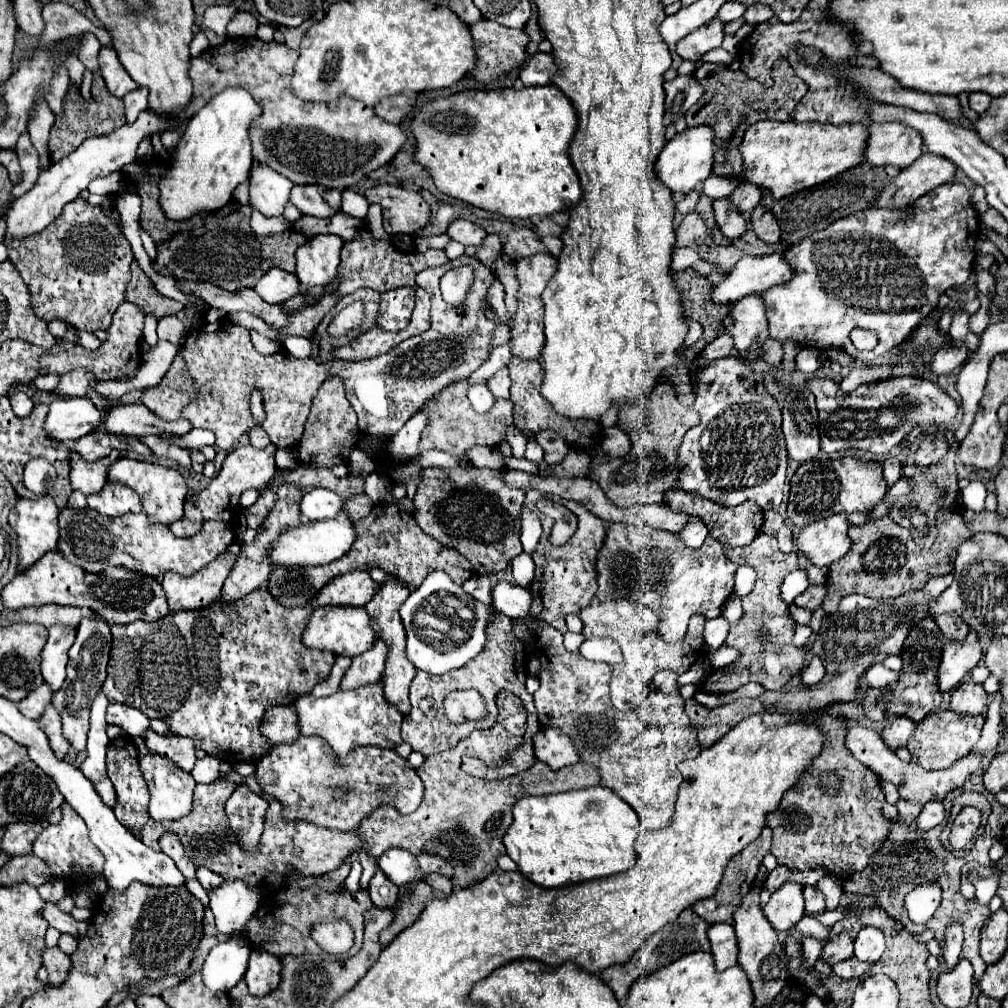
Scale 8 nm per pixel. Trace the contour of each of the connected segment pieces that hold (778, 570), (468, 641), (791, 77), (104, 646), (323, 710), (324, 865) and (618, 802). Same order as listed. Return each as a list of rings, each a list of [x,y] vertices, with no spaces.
[[[759,533],[755,541],[751,541],[747,547],[735,547],[727,549],[727,557],[735,561],[737,565],[751,565],[757,571],[757,581],[753,587],[753,593],[749,593],[743,599],[743,617],[737,625],[729,629],[727,645],[741,651],[741,659],[735,661],[727,669],[713,671],[703,689],[713,693],[723,691],[735,691],[745,683],[759,683],[767,691],[779,691],[789,679],[797,677],[803,669],[807,649],[793,645],[793,633],[795,633],[795,621],[787,615],[787,603],[779,597],[781,583],[785,575],[797,569],[797,553],[781,553],[777,547],[777,539],[765,533]]]
[[[441,571],[431,573],[399,607],[401,623],[407,631],[407,659],[429,675],[443,675],[451,669],[463,667],[485,643],[485,621],[493,613],[491,605],[483,605],[451,583]]]
[[[780,57],[771,69],[771,77],[778,85],[763,87],[759,83],[751,83],[747,75],[741,71],[731,71],[723,63],[705,63],[697,67],[695,79],[703,85],[703,97],[695,107],[685,113],[687,127],[707,125],[715,133],[715,159],[713,159],[713,173],[735,177],[741,171],[741,155],[737,151],[743,131],[761,121],[761,119],[775,119],[775,121],[791,121],[791,109],[803,99],[807,93],[807,83],[795,73],[786,57]]]
[[[83,619],[77,631],[77,639],[69,649],[69,663],[67,663],[67,679],[59,691],[53,693],[53,707],[59,711],[63,721],[63,737],[73,747],[75,755],[85,753],[87,733],[89,733],[89,709],[91,699],[95,699],[95,691],[101,689],[105,679],[105,667],[109,661],[111,649],[111,631],[109,623],[103,619]]]
[[[383,685],[359,687],[355,691],[337,691],[331,697],[313,697],[311,693],[301,695],[295,703],[297,725],[301,735],[317,735],[329,743],[337,757],[345,757],[357,745],[375,745],[381,749],[395,749],[401,743],[401,721],[403,715],[397,707],[391,707],[383,697]]]
[[[219,777],[211,785],[197,785],[191,813],[179,821],[167,823],[155,823],[153,819],[149,819],[141,829],[141,841],[153,849],[159,849],[159,837],[167,831],[175,833],[185,847],[185,855],[193,861],[197,869],[207,867],[213,873],[219,873],[225,881],[243,879],[249,887],[259,887],[261,883],[265,883],[267,873],[263,871],[273,871],[277,875],[323,875],[337,869],[351,855],[351,851],[355,851],[355,835],[351,835],[351,831],[331,831],[303,821],[287,823],[281,817],[283,807],[277,801],[271,801],[265,813],[265,829],[259,847],[255,851],[239,847],[225,815],[225,801],[231,797],[233,787],[235,783],[227,777]]]
[[[587,787],[545,797],[521,797],[513,807],[513,823],[503,837],[507,855],[517,863],[519,871],[539,887],[565,887],[597,877],[609,877],[629,871],[635,865],[635,839],[645,831],[637,813],[621,797],[607,787]]]

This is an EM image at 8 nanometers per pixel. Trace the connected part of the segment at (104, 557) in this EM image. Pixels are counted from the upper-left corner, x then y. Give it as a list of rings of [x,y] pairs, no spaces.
[[[63,509],[59,513],[59,529],[61,537],[57,551],[87,573],[103,573],[107,567],[125,567],[127,571],[149,577],[159,577],[167,571],[189,577],[207,567],[235,541],[231,523],[207,521],[191,539],[173,539],[167,525],[149,527],[147,515],[143,513],[105,517],[91,509]]]

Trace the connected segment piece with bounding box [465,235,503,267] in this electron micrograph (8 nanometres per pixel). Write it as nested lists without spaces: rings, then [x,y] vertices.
[[[487,235],[487,239],[483,241],[483,245],[479,247],[467,247],[465,249],[465,255],[469,257],[475,257],[477,261],[481,261],[485,267],[493,267],[497,255],[501,253],[501,239],[499,235]]]

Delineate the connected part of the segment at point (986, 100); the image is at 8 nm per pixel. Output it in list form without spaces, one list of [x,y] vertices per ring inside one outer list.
[[[971,93],[969,95],[969,103],[971,103],[973,111],[983,113],[983,111],[987,111],[987,107],[991,103],[991,95],[987,95],[987,93]]]

